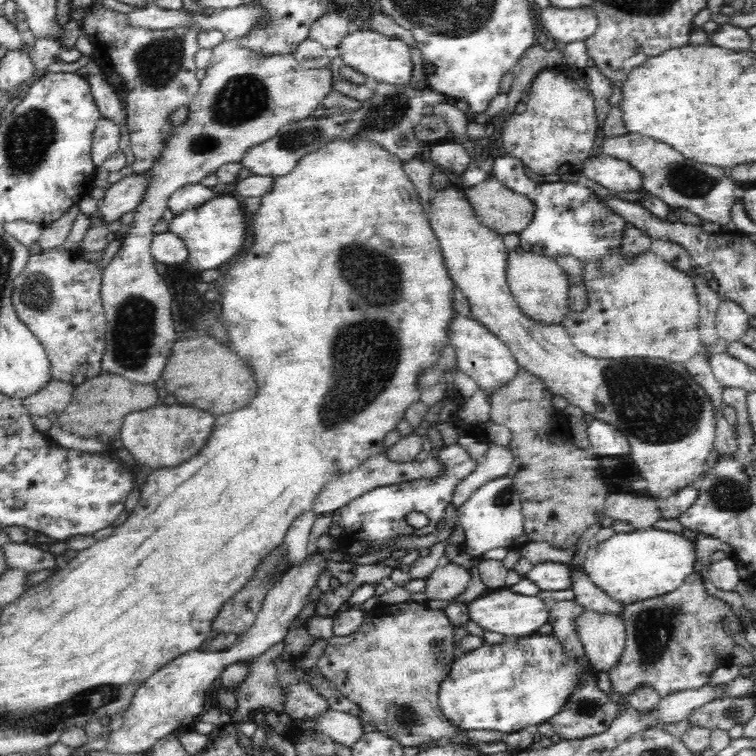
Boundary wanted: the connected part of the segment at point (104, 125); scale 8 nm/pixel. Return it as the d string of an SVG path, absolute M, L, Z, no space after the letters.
M104 118L98 120L91 140L90 159L94 169L103 167L106 160L119 151L121 132L118 127L107 122Z

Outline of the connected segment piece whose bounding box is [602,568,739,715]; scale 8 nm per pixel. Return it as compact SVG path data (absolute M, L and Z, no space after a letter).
M696 568L672 592L622 605L619 616L626 630L624 650L609 667L602 670L610 682L608 690L603 692L604 699L616 707L618 715L628 708L634 692L642 688L651 690L660 701L666 701L671 698L670 696L686 690L700 690L708 683L710 674L716 668L731 664L730 650L734 646L734 641L724 632L724 624L721 621L726 618L730 625L737 626L739 618L726 600L712 596L708 592L704 572L698 572Z

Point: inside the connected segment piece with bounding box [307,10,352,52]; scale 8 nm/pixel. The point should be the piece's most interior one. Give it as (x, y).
(327, 31)

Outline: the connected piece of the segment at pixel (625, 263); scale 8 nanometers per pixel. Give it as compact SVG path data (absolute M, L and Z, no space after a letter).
M621 246L610 249L603 257L582 259L582 280L588 302L578 312L570 311L561 320L572 344L592 358L662 358L684 363L700 352L699 304L690 276L672 268L650 249L624 255Z

